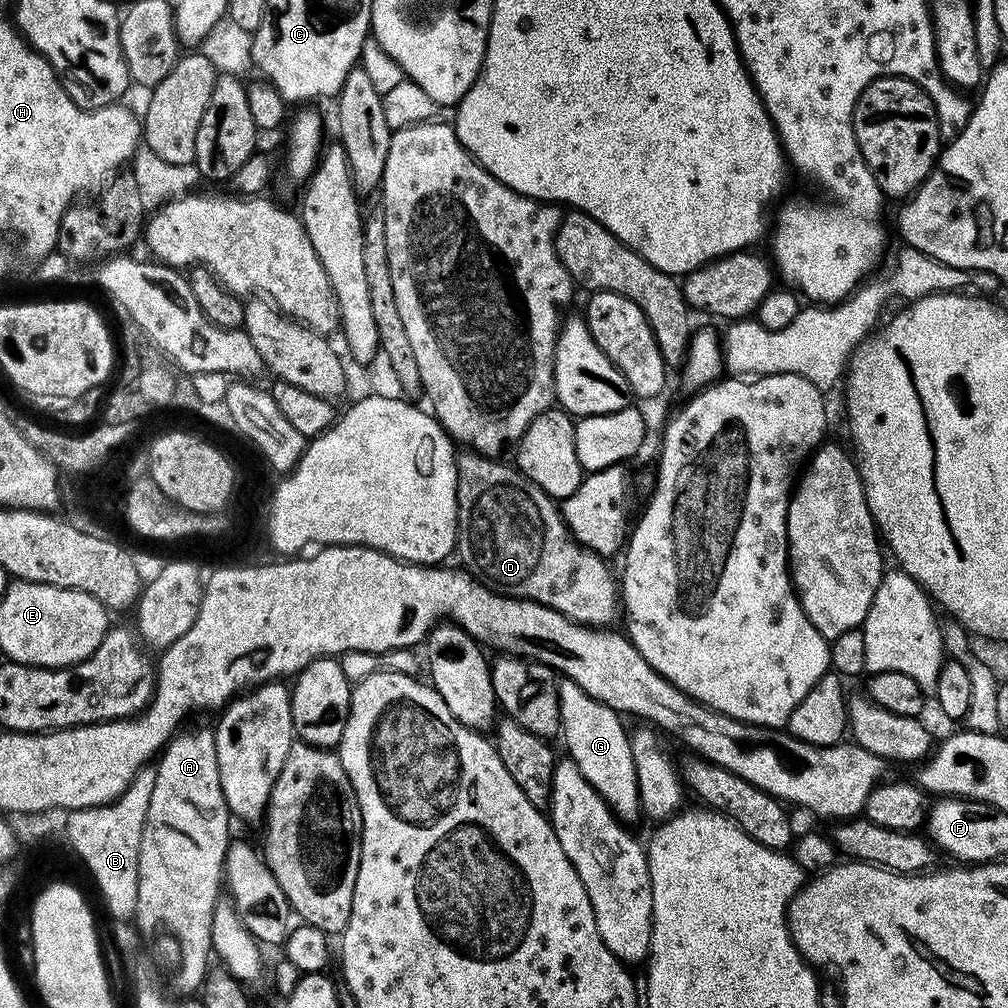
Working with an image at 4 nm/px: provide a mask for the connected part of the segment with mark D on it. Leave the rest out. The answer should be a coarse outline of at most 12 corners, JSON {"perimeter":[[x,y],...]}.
{"perimeter":[[464,450],[459,563],[612,626],[622,588],[519,468]]}

